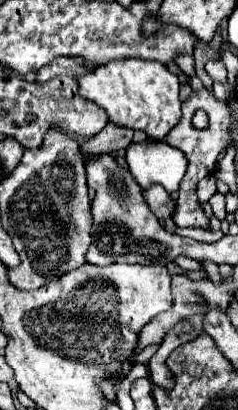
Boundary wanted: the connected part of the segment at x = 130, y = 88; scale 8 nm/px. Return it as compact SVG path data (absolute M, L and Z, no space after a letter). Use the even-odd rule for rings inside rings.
M135 58L107 62L105 66L93 68L79 80L79 94L81 98L101 106L101 110L107 112L111 124L143 130L151 140L163 140L181 120L179 78L169 72L163 62Z

